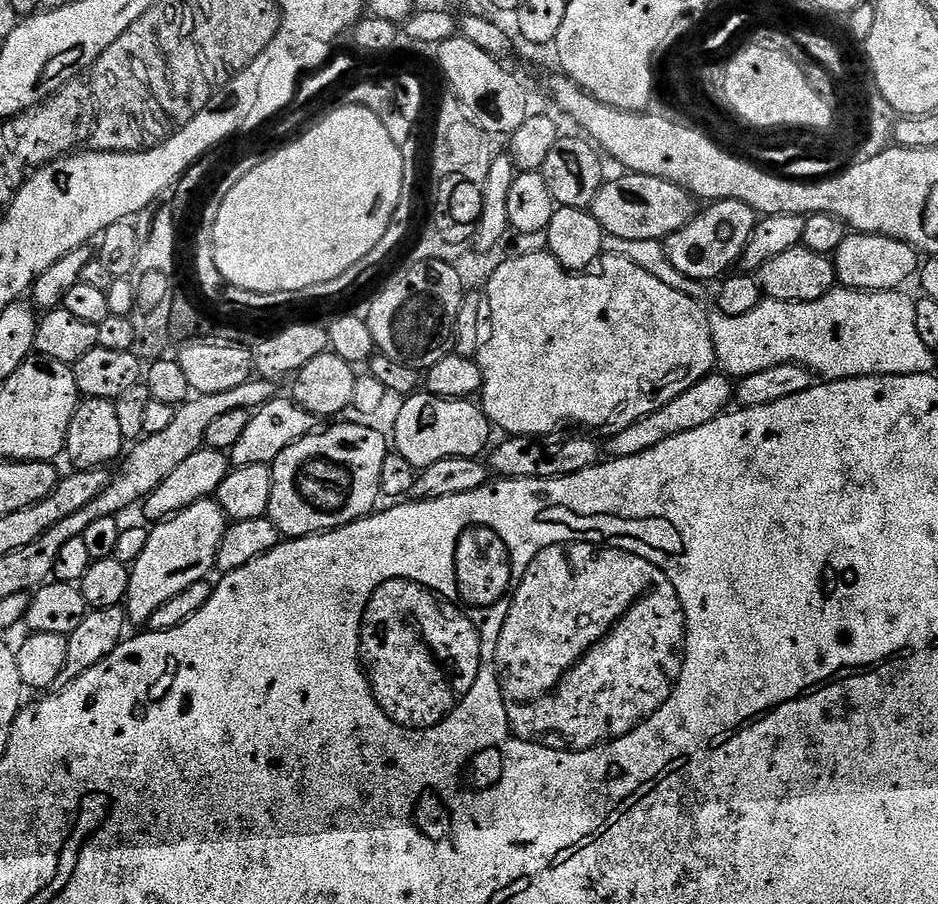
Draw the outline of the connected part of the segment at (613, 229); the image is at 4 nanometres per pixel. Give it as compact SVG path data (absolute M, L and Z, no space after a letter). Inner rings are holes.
M620 175L624 176L617 180L605 179L590 209L592 216L598 218L598 226L602 226L605 236L650 238L662 242L674 234L674 230L682 230L682 226L690 223L698 211L697 205L692 205L692 193L674 182L653 176Z

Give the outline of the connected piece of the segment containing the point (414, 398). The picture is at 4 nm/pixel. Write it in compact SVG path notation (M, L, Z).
M427 390L407 397L396 412L396 425L392 428L394 451L402 454L402 458L417 470L434 466L434 462L442 462L446 458L479 457L480 451L489 447L488 435L494 432L494 428L489 424L483 407L472 403L476 402L468 398L447 400Z

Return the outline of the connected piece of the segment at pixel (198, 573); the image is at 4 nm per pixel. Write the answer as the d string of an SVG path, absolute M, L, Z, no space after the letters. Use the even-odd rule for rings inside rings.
M215 499L199 500L194 502L186 510L182 510L169 520L161 520L149 531L146 550L138 554L138 558L130 565L130 586L128 587L128 598L126 601L126 616L140 626L147 625L149 618L158 610L158 606L166 606L174 594L182 594L186 586L194 586L194 582L202 582L211 577L211 572L216 568L218 550L222 546L222 538L226 534L230 521L224 515L222 506Z

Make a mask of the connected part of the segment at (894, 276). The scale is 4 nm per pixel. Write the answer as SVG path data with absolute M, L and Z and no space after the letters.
M853 231L845 235L842 246L831 257L836 268L836 283L856 292L894 292L903 289L908 279L917 275L922 263L916 249L906 242L875 236L869 232Z

